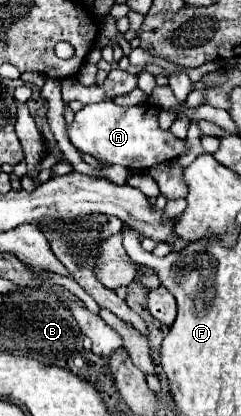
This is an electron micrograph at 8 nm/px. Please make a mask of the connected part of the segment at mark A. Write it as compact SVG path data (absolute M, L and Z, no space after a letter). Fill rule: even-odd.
M114 101L90 103L74 113L74 121L66 125L72 145L80 153L92 155L98 163L122 165L130 171L146 171L152 165L174 159L186 151L186 143L158 127L158 109L154 105L120 107Z

